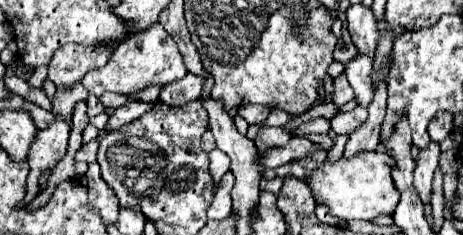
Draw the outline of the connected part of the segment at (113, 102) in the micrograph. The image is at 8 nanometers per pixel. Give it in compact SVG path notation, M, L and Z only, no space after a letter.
M103 94L101 102L103 102L105 108L119 108L119 106L123 106L127 102L127 98L121 96L121 94Z

